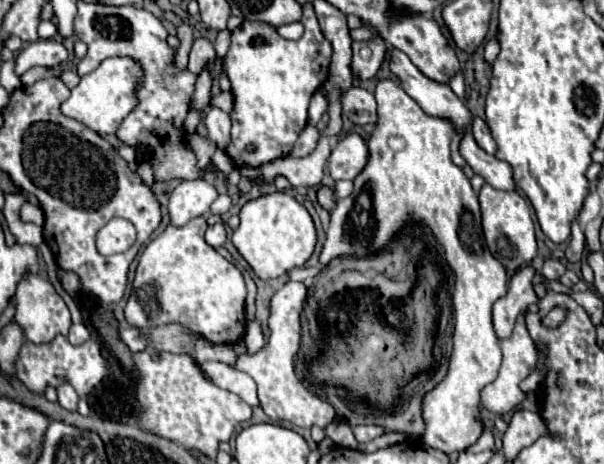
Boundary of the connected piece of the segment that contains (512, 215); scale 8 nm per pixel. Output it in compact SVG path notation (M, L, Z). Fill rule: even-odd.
M488 183L482 187L478 197L482 207L482 231L490 253L506 267L508 273L516 273L520 267L528 265L538 253L530 207L518 191L500 191Z

